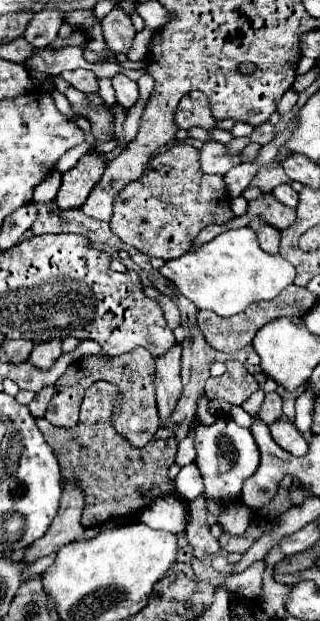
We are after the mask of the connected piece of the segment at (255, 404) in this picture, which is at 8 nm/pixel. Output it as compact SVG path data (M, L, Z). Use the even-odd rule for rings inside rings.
M257 390L249 400L245 400L245 402L243 402L243 410L245 410L245 412L249 412L251 416L255 416L255 414L259 412L261 404L263 404L263 396L265 396L265 392L263 392L263 390Z

